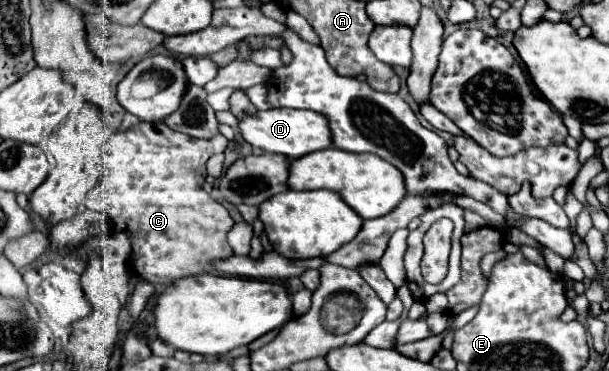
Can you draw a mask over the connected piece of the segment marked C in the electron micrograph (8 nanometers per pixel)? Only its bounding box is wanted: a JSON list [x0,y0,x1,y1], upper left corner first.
[89,122,233,284]

